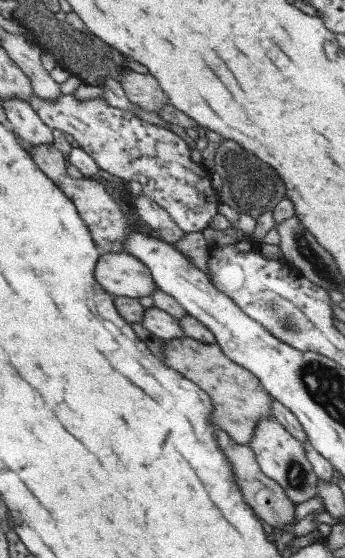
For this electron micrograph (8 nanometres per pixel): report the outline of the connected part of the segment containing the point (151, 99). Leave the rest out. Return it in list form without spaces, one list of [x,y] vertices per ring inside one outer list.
[[[129,69],[117,77],[129,102],[136,104],[147,112],[158,112],[168,104],[159,83],[149,74],[140,74]]]

